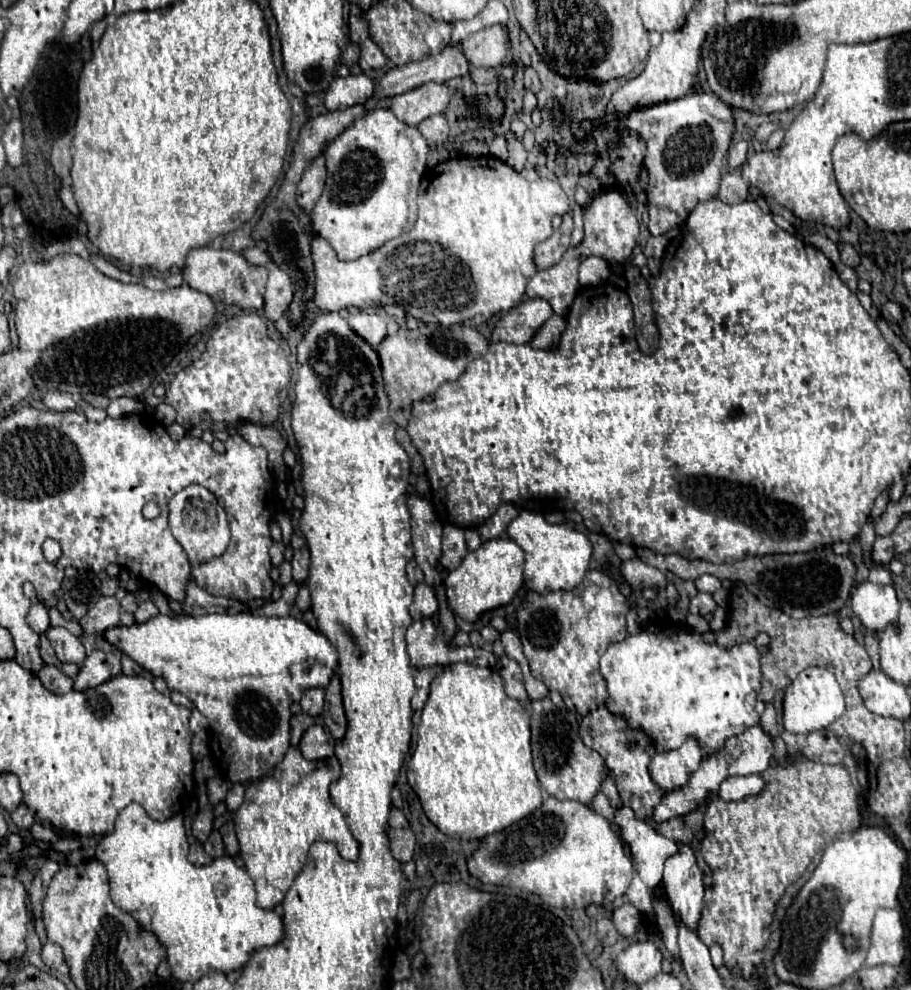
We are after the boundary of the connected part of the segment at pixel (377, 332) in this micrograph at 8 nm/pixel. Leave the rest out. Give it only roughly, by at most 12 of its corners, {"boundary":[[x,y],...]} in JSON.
{"boundary":[[354,312],[350,328],[370,346],[386,336],[386,320],[378,314]]}

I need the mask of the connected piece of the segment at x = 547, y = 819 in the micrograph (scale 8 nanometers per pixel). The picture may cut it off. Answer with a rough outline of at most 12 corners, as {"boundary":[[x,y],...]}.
{"boundary":[[546,796],[482,838],[468,872],[554,908],[632,882],[610,822]]}

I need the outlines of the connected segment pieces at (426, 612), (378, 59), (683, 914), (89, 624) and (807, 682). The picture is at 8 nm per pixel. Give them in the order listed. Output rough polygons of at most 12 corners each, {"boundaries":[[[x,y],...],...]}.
{"boundaries":[[[424,582],[414,590],[410,616],[430,618],[438,612],[438,600]],[[370,38],[362,44],[360,68],[378,70],[386,64],[384,52]],[[690,846],[666,860],[664,888],[696,930],[704,884]],[[100,600],[78,620],[84,634],[118,626],[120,602]],[[806,668],[784,692],[784,728],[810,734],[844,712],[826,668]]]}

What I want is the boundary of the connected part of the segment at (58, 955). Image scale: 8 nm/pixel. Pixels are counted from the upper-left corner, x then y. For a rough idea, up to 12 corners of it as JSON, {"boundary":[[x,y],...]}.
{"boundary":[[54,942],[42,948],[42,960],[52,970],[64,962],[62,948]]}

